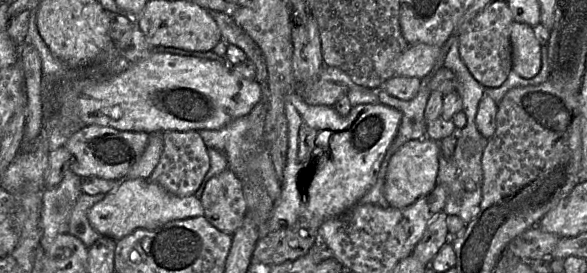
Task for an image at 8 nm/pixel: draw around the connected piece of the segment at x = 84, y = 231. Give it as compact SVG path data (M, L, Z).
M82 193L72 210L68 233L79 238L87 248L102 236L91 226L88 212L94 204L104 199L105 195L104 193L96 195Z

